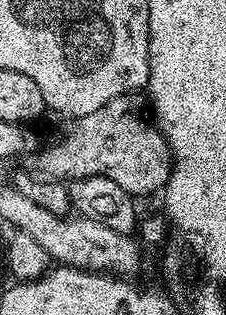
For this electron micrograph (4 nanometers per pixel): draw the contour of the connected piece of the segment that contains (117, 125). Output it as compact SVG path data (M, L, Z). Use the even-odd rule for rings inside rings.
M135 92L122 94L109 100L105 108L74 119L63 138L38 151L38 169L56 180L105 176L133 196L162 191L171 175L171 150L139 97Z

